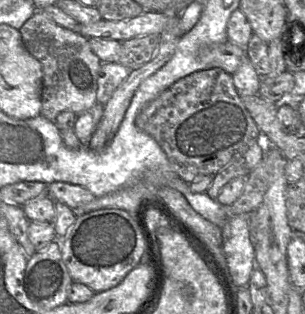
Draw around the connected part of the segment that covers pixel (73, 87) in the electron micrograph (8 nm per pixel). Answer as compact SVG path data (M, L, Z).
M39 11L24 23L20 33L25 47L42 67L43 117L55 122L63 111L71 111L78 116L97 103L97 76L102 61L92 51L88 38L64 28Z

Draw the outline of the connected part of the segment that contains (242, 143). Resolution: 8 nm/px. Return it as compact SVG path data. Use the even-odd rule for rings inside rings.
M220 68L197 71L178 80L145 104L137 114L135 123L158 142L173 169L188 183L198 175L214 176L229 163L243 158L248 148L262 139L258 125L235 87L232 74Z

